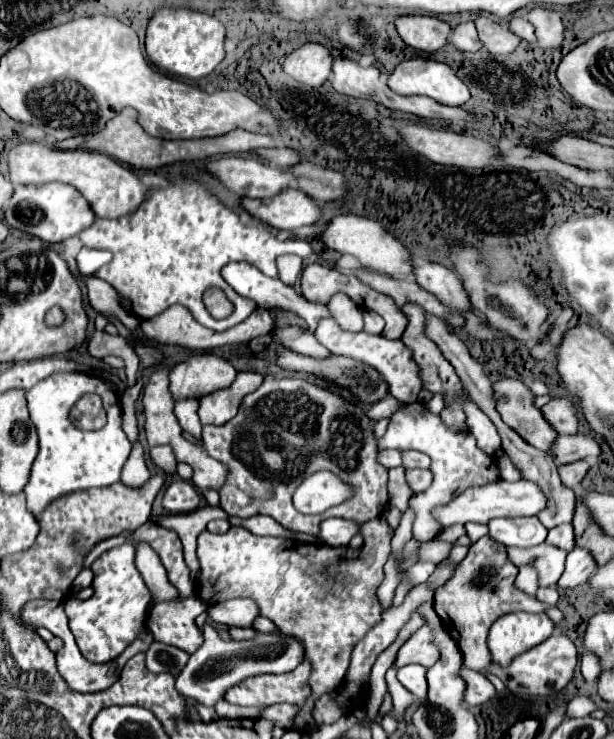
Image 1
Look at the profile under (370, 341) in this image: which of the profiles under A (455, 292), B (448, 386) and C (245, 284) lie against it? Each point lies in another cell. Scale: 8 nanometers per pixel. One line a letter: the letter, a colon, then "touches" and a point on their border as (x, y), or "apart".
A: apart
B: touches (414, 361)
C: touches (322, 319)

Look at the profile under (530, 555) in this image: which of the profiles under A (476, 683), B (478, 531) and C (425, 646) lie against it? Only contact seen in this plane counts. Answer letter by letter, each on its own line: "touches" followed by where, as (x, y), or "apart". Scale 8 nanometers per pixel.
A: apart
B: apart
C: apart

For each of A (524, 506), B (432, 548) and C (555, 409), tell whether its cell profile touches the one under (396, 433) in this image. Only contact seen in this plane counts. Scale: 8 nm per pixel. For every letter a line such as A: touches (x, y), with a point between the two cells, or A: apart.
A: touches (458, 496)
B: touches (429, 540)
C: apart

